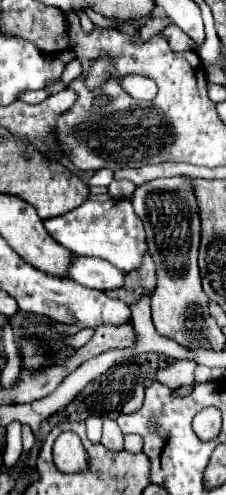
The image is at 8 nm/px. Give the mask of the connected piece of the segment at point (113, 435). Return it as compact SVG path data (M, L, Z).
M104 419L104 431L102 431L102 445L110 451L124 451L124 435L118 429L116 421Z

